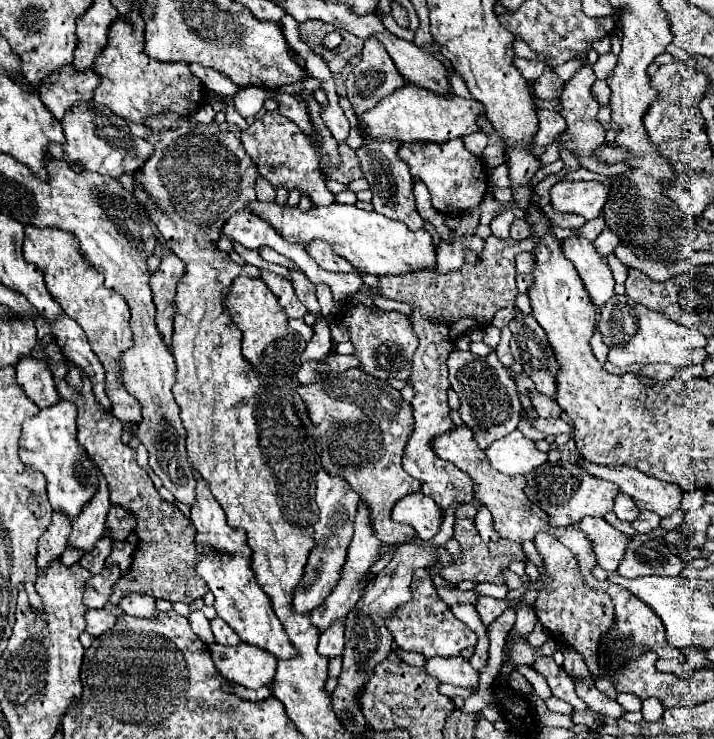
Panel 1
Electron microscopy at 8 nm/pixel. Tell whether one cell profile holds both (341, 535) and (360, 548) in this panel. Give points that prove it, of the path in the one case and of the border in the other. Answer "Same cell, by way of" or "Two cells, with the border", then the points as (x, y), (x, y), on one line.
Two cells, with the border (312, 612), (319, 608), (324, 603), (324, 600), (328, 599), (336, 584), (339, 584), (348, 548), (353, 540), (354, 520), (357, 516), (359, 503)

